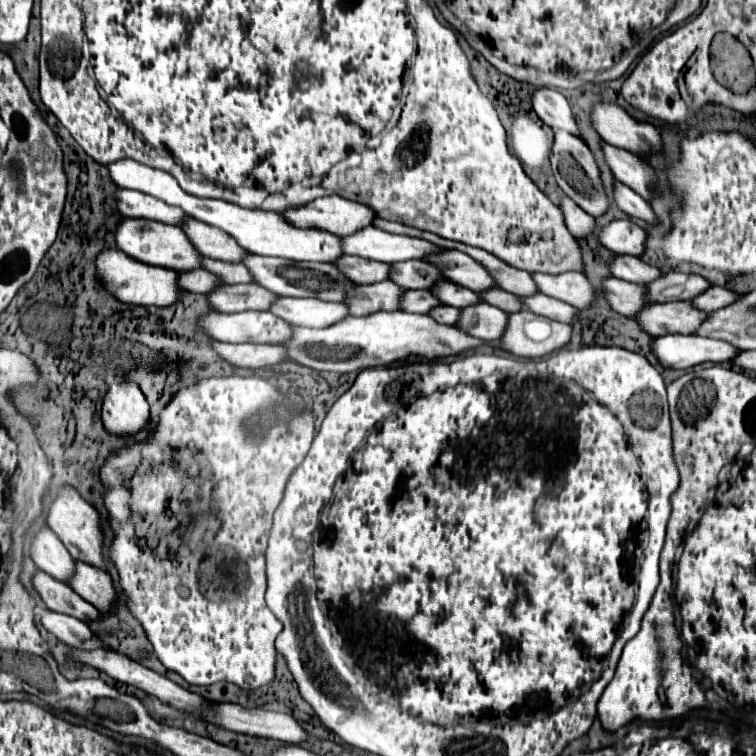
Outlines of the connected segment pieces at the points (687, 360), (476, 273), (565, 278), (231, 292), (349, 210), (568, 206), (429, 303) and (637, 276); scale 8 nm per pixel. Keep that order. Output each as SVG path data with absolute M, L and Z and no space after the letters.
M663 335L655 339L653 351L661 365L673 369L689 369L699 363L729 363L741 351L727 341L699 335Z
M443 251L427 259L431 259L431 263L439 263L443 271L447 271L449 281L463 285L471 291L483 293L495 287L495 279L491 277L491 273L479 261L471 259L469 255L463 255L461 251Z
M533 273L541 293L561 299L577 309L587 309L595 301L595 289L583 273L563 273L563 275L543 275Z
M249 283L249 285L223 285L223 289L215 289L215 293L209 293L207 297L217 311L239 313L249 309L267 311L277 295L257 283Z
M339 195L315 199L313 203L307 203L307 207L291 209L283 215L287 215L287 219L291 219L299 227L323 227L343 237L353 235L367 225L373 225L373 219L377 217L371 207Z
M563 197L561 201L561 209L565 213L565 223L567 229L577 237L577 239L585 239L587 235L591 235L597 227L597 221L585 213L581 207L577 207L569 197Z
M407 291L403 295L401 307L411 313L429 313L431 309L439 307L441 301L431 291Z
M617 255L613 261L611 261L611 273L613 277L617 279L623 279L623 281L631 281L631 283L651 283L655 279L659 279L663 273L661 269L645 263L643 259L639 257L627 257L627 255Z

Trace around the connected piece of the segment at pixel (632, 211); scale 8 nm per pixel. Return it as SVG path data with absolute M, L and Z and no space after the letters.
M617 183L617 189L615 189L615 203L619 205L621 211L625 211L627 215L631 217L637 217L637 219L643 219L651 225L657 225L659 223L659 217L655 215L655 211L651 209L651 203L645 201L641 195L637 195L631 187L623 185L623 183Z

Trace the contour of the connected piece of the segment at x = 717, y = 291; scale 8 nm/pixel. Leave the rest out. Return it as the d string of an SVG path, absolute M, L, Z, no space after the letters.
M711 287L707 289L705 293L701 293L699 297L695 297L695 305L701 309L701 311L715 311L715 309L721 309L721 307L727 307L729 303L735 303L739 301L741 295L727 289L727 287Z

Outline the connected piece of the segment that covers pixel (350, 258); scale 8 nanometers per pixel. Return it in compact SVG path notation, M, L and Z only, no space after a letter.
M343 255L343 259L335 261L335 265L343 267L343 273L349 275L359 285L371 285L371 283L385 281L389 279L389 273L391 273L389 263L371 261L371 259L363 259L357 255Z

